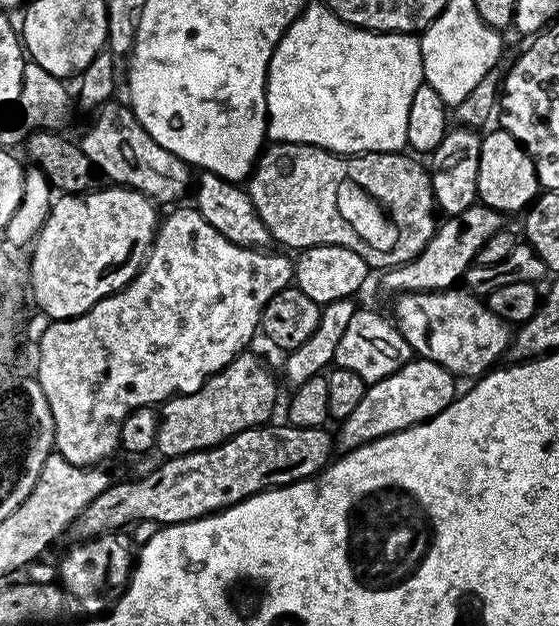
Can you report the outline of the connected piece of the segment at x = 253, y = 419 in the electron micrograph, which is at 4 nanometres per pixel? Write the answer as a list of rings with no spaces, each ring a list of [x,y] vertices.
[[[252,351],[239,353],[225,369],[208,378],[198,391],[169,397],[159,406],[155,452],[167,459],[209,449],[242,431],[269,424],[275,409],[276,381],[271,371]]]

